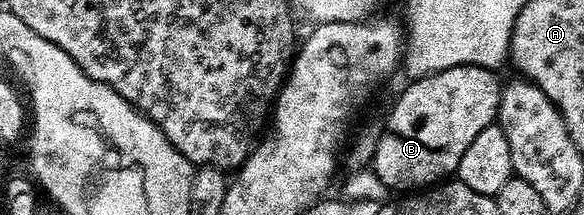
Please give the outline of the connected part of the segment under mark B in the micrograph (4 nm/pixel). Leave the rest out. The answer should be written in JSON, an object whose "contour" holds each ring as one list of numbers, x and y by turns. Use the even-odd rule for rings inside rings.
{"contour":[[451,63,450,67,445,68,443,72,432,72,428,76,411,79,411,84,399,94,398,101,395,102,394,109,391,110,390,117,386,120,386,128,384,124,384,131,378,137,378,146,372,161,372,169,379,176,379,180,383,182,384,186,398,194,410,194,415,190,429,189,431,186,437,185,457,173,460,158,464,158,464,150,468,150,468,146,474,141,476,134,480,134,480,130,484,130,488,125,497,121,498,107,500,106,504,84,503,81,498,81,498,76,494,72,497,71,491,70,489,67,481,68,475,64]]}

